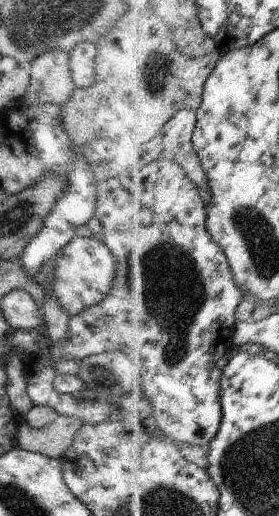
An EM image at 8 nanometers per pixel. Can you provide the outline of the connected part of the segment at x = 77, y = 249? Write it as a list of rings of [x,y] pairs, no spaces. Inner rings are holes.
[[[99,236],[73,237],[59,252],[54,278],[54,294],[60,307],[70,318],[82,310],[98,305],[111,288],[116,276],[116,262],[113,253]]]

